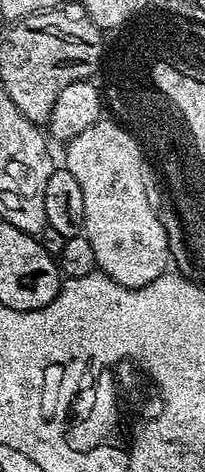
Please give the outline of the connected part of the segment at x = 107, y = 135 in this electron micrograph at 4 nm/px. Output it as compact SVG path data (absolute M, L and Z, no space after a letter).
M101 118L94 126L86 126L82 134L67 141L65 148L68 149L64 152L62 164L70 170L70 174L74 174L74 179L78 181L78 187L82 190L82 198L86 201L86 218L82 234L94 250L97 269L122 286L141 288L169 271L168 239L157 205L152 205L152 200L148 197L148 184L144 181L146 153L124 124L109 119Z

